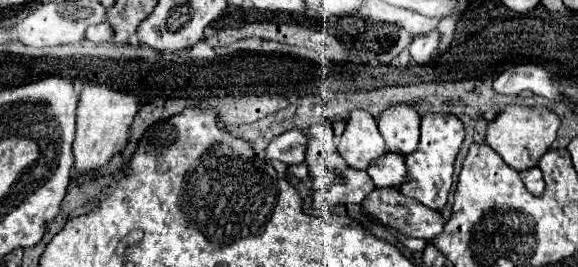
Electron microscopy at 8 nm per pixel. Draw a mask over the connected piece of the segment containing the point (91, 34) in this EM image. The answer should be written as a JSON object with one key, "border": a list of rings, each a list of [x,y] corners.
{"border":[[[98,23],[86,29],[86,39],[94,41],[94,43],[102,43],[102,41],[110,41],[112,39],[112,27],[108,23]]]}

